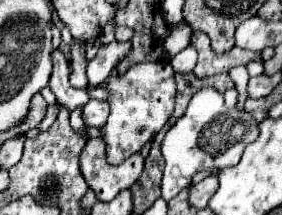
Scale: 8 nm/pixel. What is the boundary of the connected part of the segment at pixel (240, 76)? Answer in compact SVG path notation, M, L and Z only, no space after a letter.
M237 66L229 72L229 76L233 78L237 90L239 90L239 102L237 102L237 108L243 108L243 102L247 98L247 80L249 80L249 74L247 74L247 68L245 66Z

